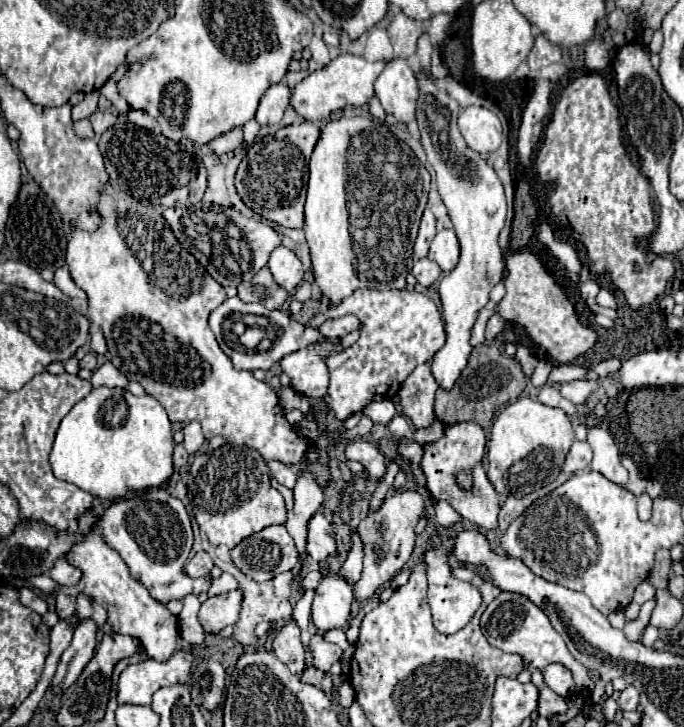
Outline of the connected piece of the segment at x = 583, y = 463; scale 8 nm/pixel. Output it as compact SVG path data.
M574 441L568 455L566 455L566 463L564 463L564 471L568 473L576 473L576 471L584 471L590 467L592 461L592 449L586 441Z

